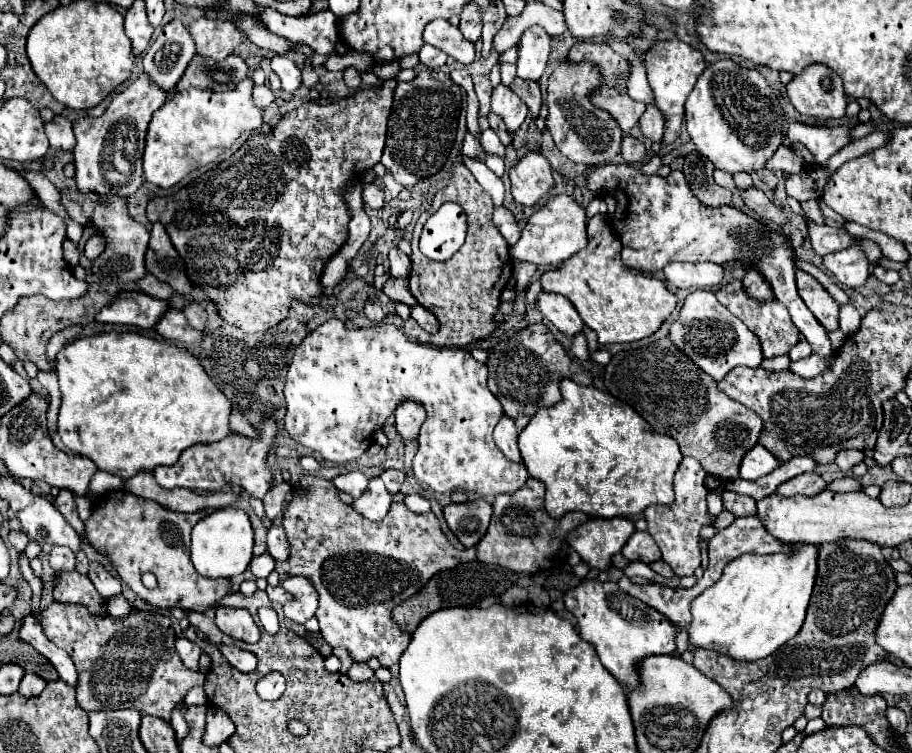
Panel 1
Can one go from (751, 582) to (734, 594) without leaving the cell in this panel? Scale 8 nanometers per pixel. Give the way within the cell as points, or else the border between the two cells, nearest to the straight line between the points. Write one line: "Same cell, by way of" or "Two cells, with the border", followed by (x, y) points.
Same cell, by way of (745, 589)

